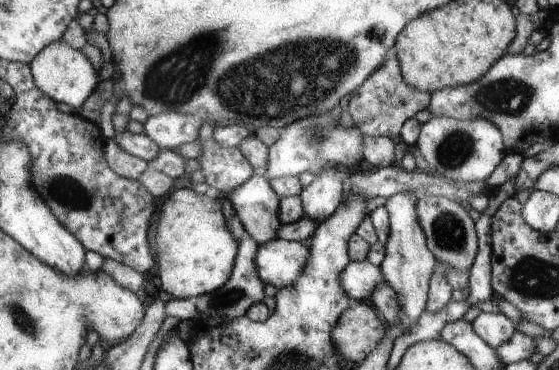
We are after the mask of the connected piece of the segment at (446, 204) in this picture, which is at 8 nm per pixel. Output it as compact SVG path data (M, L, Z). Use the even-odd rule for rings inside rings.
M419 196L419 201L417 201L419 223L425 231L427 248L433 253L436 261L447 263L449 267L457 271L469 271L478 251L475 223L469 216L469 209L465 208L459 202L442 196Z

